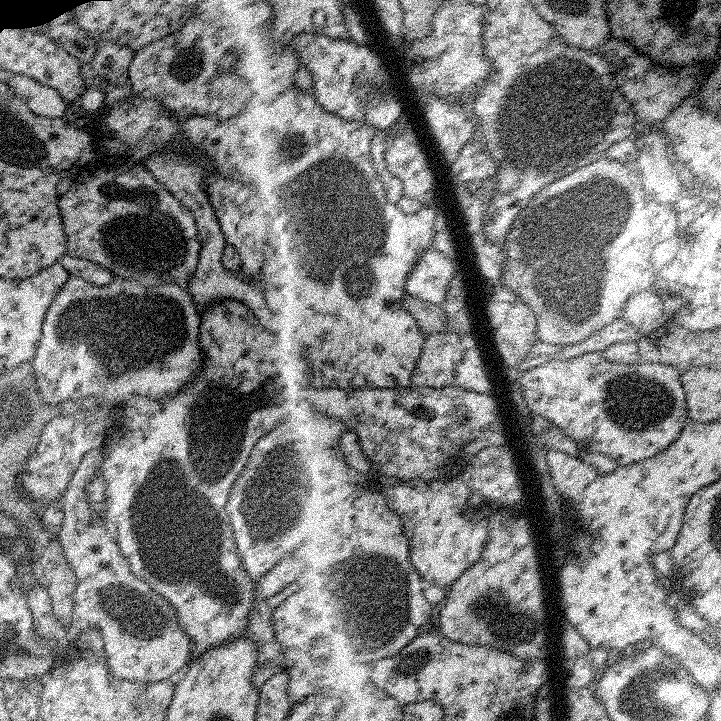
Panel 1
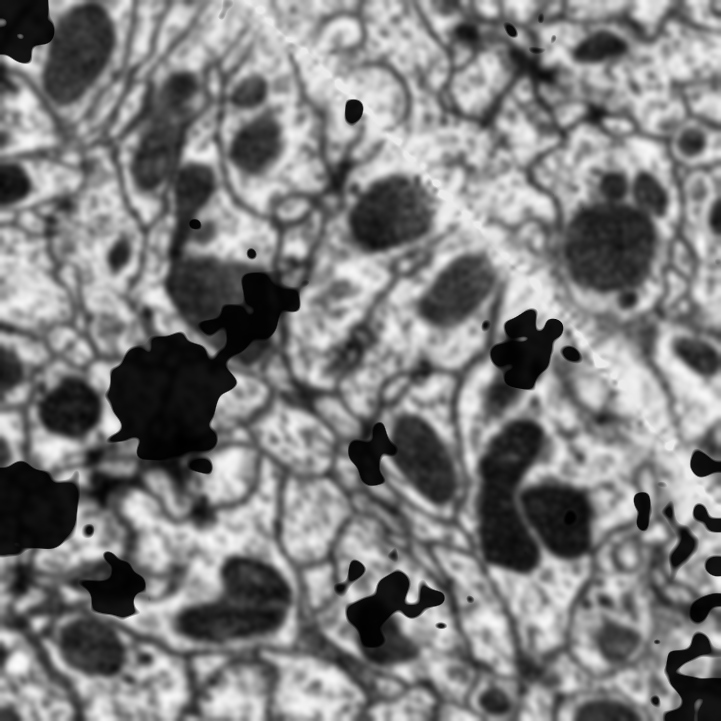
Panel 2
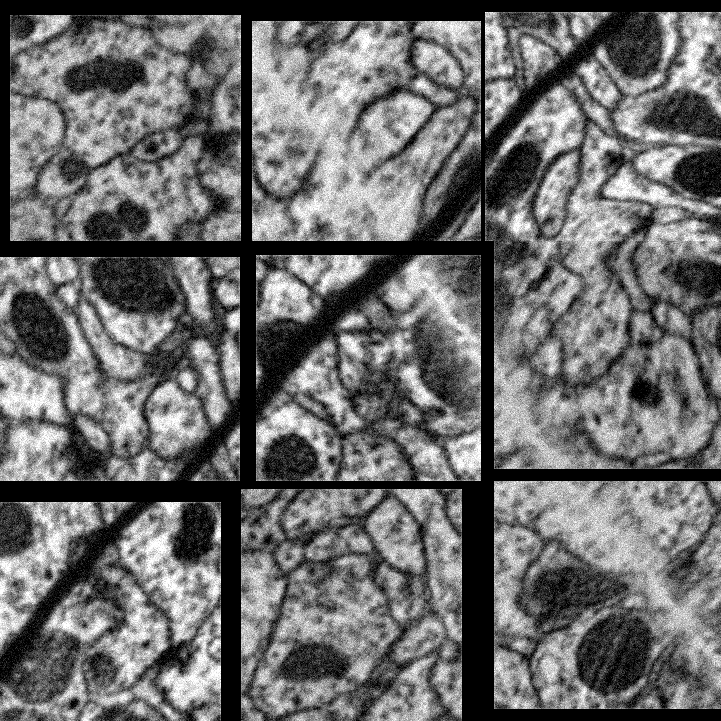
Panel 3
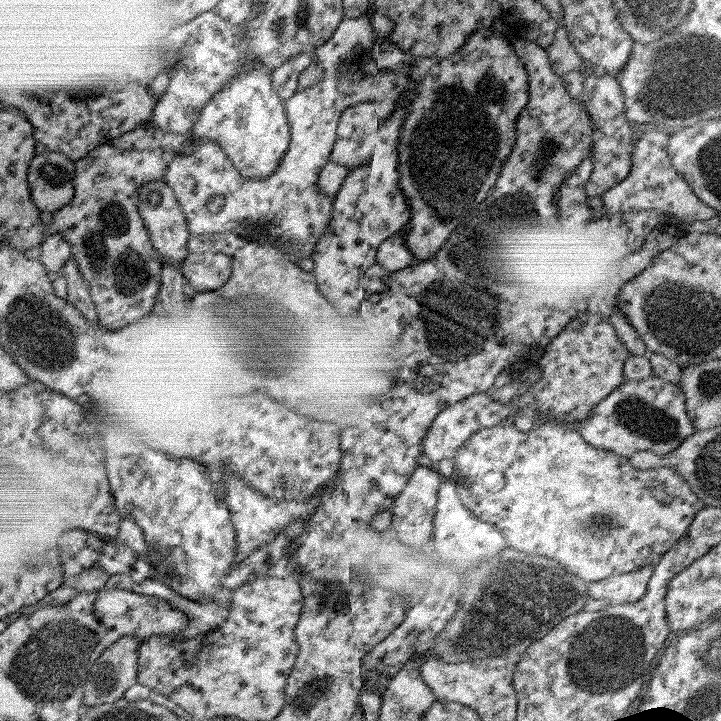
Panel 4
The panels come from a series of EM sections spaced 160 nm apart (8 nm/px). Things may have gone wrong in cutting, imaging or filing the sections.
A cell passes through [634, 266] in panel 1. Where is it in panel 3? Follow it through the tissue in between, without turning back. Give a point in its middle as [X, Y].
[596, 226]

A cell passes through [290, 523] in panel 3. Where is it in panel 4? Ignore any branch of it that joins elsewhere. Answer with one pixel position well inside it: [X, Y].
[492, 299]

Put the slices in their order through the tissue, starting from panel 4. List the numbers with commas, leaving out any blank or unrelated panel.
4, 3, 2, 1

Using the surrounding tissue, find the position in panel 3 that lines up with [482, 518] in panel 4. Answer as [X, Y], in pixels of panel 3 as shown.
[505, 522]

